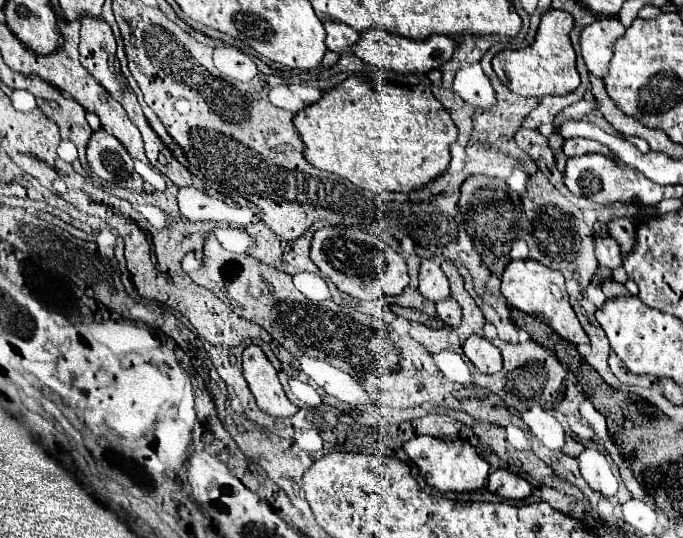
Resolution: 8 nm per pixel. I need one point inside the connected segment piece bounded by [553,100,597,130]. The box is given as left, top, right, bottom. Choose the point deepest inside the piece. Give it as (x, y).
(580, 109)

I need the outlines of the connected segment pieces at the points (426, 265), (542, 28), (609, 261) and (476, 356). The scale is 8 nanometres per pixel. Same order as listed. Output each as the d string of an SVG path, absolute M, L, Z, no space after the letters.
M423 260L419 266L419 288L417 288L427 300L441 302L447 300L449 294L449 282L441 266L433 260Z
M549 10L541 16L535 42L523 50L503 50L493 60L491 66L499 80L519 96L565 96L579 86L579 74L575 68L575 50L569 40L573 28L573 16L563 10Z
M595 234L595 256L599 260L599 264L607 266L607 268L617 268L621 266L621 252L619 252L619 244L613 236L599 236Z
M471 334L465 344L463 344L465 356L485 374L493 374L499 372L503 368L503 360L501 360L501 352L483 336L475 336Z

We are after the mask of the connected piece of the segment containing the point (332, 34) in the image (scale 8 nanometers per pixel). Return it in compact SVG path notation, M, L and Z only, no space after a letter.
M323 22L323 28L327 32L325 36L325 44L329 50L341 54L345 50L351 48L351 44L355 44L359 40L359 32L353 30L347 24L341 22Z

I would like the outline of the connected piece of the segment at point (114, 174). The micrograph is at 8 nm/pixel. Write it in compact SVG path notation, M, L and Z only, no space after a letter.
M103 128L91 134L87 144L87 164L103 180L121 182L133 172L133 160L123 144Z

